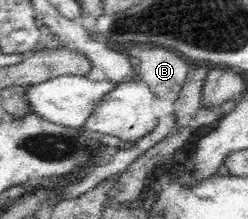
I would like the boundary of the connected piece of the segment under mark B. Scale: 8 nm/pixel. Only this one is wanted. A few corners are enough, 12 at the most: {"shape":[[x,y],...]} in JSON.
{"shape":[[142,45],[139,75],[175,101],[194,68],[173,49]]}

